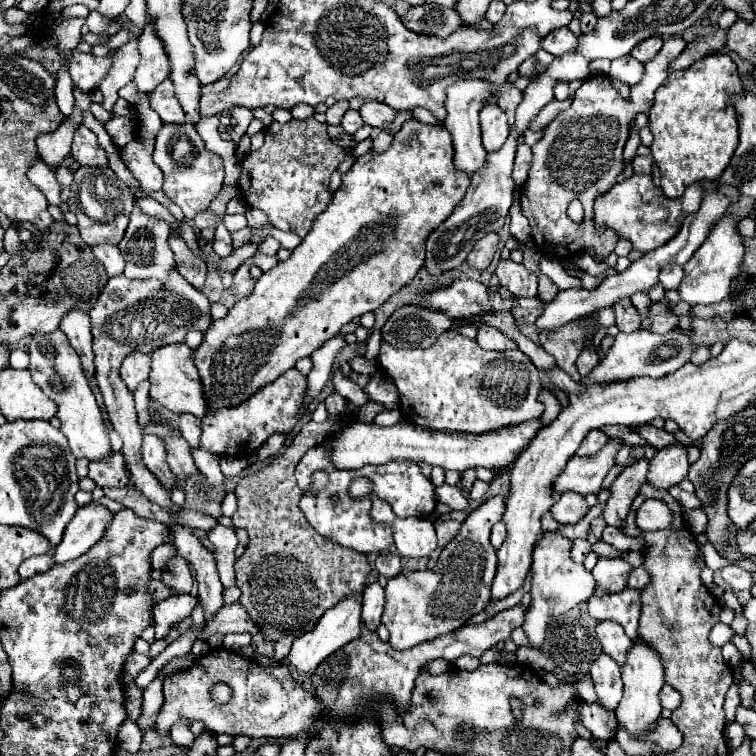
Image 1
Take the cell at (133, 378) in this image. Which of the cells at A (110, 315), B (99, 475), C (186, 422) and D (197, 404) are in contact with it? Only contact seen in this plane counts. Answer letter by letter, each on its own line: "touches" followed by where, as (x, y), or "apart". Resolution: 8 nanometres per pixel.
A: touches (122, 363)
B: apart
C: apart
D: touches (150, 367)

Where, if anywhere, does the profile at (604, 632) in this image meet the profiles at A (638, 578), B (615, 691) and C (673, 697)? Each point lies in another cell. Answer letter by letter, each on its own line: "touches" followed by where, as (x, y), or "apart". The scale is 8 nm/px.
A: apart
B: touches (612, 658)
C: apart

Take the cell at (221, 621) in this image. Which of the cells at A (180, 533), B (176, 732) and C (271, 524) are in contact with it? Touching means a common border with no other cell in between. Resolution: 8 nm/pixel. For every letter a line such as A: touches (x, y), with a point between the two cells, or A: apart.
A: touches (214, 613)
B: apart
C: touches (249, 615)

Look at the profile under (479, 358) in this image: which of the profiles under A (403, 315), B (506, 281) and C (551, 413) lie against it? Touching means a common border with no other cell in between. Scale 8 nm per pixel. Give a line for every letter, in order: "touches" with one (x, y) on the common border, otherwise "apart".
A: touches (417, 346)
B: apart
C: touches (541, 402)

